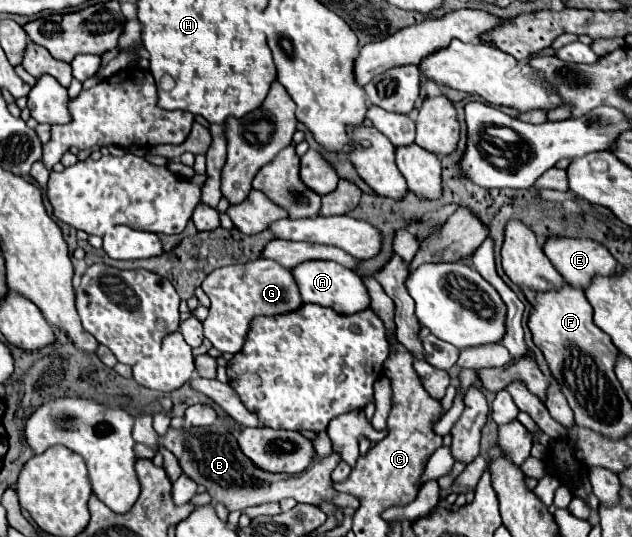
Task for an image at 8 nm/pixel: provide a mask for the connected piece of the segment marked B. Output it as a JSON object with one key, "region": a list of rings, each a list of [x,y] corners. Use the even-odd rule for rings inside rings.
{"region":[[[220,422],[208,426],[208,428],[194,428],[194,430],[174,430],[170,428],[164,438],[160,438],[160,444],[166,446],[180,462],[182,470],[194,478],[198,484],[206,488],[206,492],[216,500],[222,502],[230,512],[232,510],[244,510],[248,506],[258,506],[264,502],[280,502],[282,498],[294,498],[298,502],[308,504],[322,504],[326,500],[334,502],[338,508],[358,508],[358,498],[350,494],[342,494],[334,490],[332,484],[332,470],[340,462],[340,456],[334,452],[328,458],[314,458],[314,462],[300,474],[274,474],[258,468],[246,454],[240,450],[236,436],[228,432],[226,426]]]}

